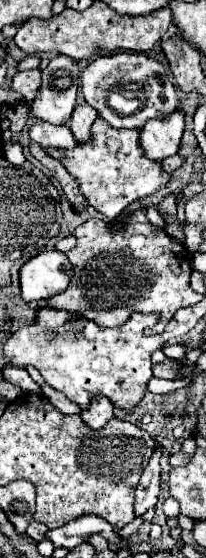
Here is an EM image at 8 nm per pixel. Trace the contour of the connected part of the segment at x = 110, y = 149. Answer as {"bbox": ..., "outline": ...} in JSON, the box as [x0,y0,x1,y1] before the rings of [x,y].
{"bbox":[49,117,169,221],"outline":[[[103,117],[95,119],[89,143],[79,143],[71,151],[55,149],[49,151],[49,155],[59,159],[65,169],[77,177],[81,193],[87,197],[89,205],[103,213],[109,221],[117,221],[131,203],[153,195],[169,181],[169,173],[161,169],[161,163],[143,155],[139,145],[139,129],[115,129]]]}

